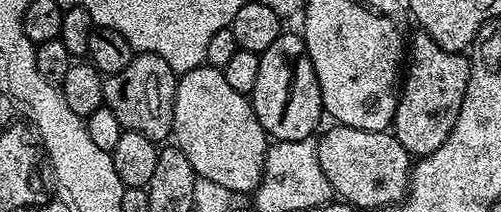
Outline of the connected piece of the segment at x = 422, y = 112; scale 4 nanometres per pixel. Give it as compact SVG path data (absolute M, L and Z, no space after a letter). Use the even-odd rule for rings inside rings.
M426 33L415 34L408 45L408 68L400 85L392 132L407 153L421 159L441 147L456 127L470 82L470 61L462 53L444 51Z

